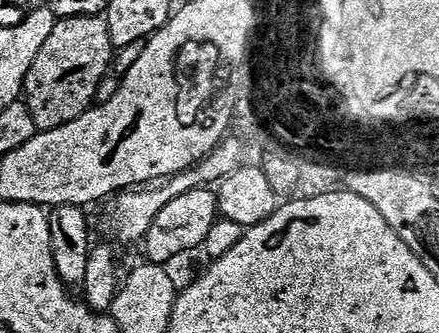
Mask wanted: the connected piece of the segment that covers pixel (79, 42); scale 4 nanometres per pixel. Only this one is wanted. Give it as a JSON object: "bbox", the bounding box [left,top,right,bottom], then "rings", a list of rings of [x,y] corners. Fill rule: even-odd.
{"bbox":[23,17,115,131],"rings":[[[104,17],[58,20],[43,48],[39,48],[31,72],[25,77],[23,101],[29,107],[38,131],[54,130],[83,116],[83,112],[96,103],[99,84],[110,77],[114,62],[115,47]]]}

